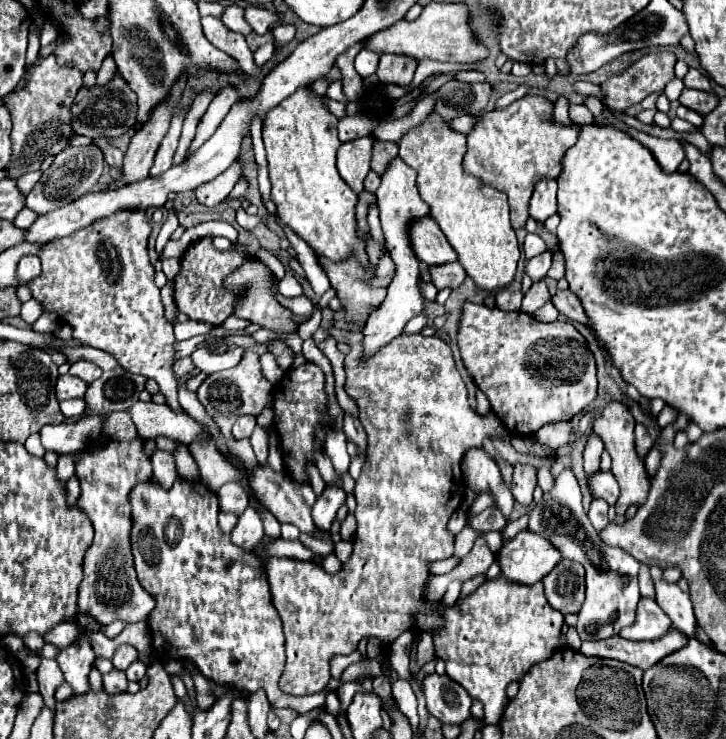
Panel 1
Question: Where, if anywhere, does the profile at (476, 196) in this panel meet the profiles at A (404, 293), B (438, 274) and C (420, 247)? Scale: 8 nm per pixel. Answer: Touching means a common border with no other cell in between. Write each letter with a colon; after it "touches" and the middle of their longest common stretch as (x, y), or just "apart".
A: touches (416, 182)
B: touches (462, 268)
C: touches (445, 236)

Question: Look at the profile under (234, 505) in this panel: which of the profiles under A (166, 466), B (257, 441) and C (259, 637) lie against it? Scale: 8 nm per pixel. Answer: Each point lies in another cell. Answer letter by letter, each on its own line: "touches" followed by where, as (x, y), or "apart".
A: apart
B: apart
C: touches (218, 501)

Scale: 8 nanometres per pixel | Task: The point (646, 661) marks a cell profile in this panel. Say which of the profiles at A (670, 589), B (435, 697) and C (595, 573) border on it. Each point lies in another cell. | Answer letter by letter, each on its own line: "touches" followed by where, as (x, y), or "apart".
A: touches (680, 631)
B: apart
C: touches (600, 639)

